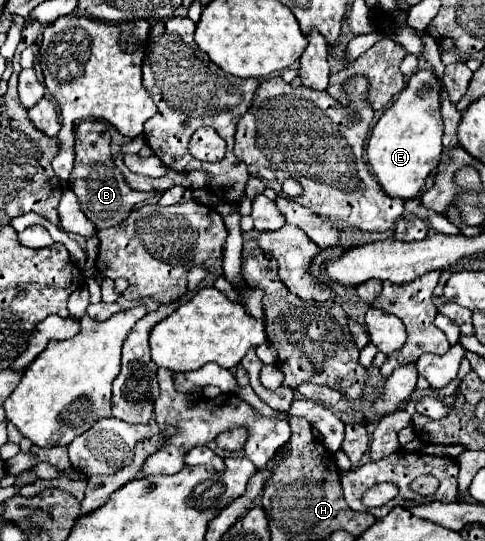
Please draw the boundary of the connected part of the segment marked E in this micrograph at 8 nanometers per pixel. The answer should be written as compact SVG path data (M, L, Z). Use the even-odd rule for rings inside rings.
M418 71L408 79L408 85L398 95L368 139L366 155L372 171L392 199L420 199L424 183L432 169L436 169L442 153L442 117L440 117L440 83L432 71Z

